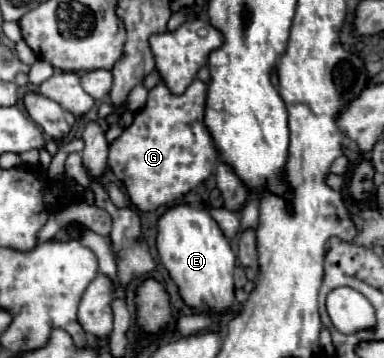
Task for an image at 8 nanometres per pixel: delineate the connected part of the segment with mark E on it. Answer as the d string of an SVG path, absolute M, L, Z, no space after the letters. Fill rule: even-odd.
M175 204L171 206L159 220L157 220L157 252L161 258L161 264L167 268L169 276L177 284L183 300L191 308L203 306L203 302L209 304L211 310L223 312L233 302L233 270L235 270L235 254L229 246L229 240L221 232L219 224L211 218L209 212L205 212L199 206L191 204Z

